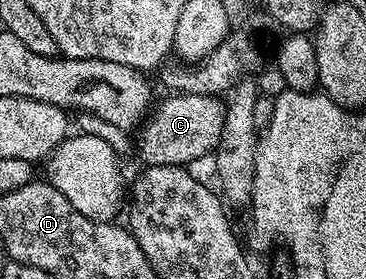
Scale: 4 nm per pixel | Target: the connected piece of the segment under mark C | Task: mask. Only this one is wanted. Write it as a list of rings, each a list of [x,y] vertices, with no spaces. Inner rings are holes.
[[[170,94],[170,99],[158,102],[142,122],[135,139],[135,151],[142,164],[153,166],[192,165],[204,155],[212,156],[223,137],[225,105],[216,95]]]

